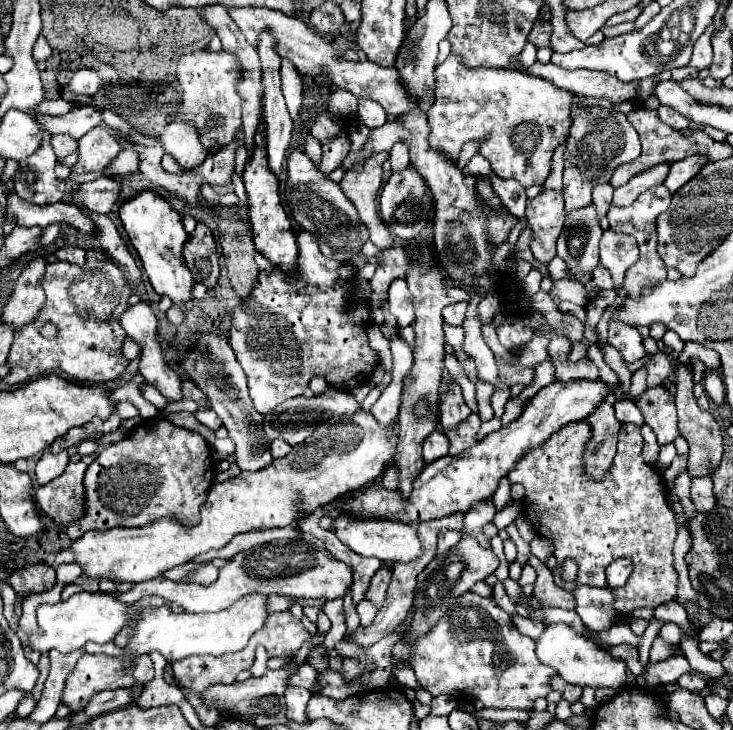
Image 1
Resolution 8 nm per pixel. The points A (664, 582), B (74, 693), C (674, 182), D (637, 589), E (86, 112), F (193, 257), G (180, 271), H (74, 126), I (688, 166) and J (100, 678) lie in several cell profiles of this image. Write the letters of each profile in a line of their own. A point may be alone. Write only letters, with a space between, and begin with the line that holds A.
A D
B J
C I
E H
F
G

